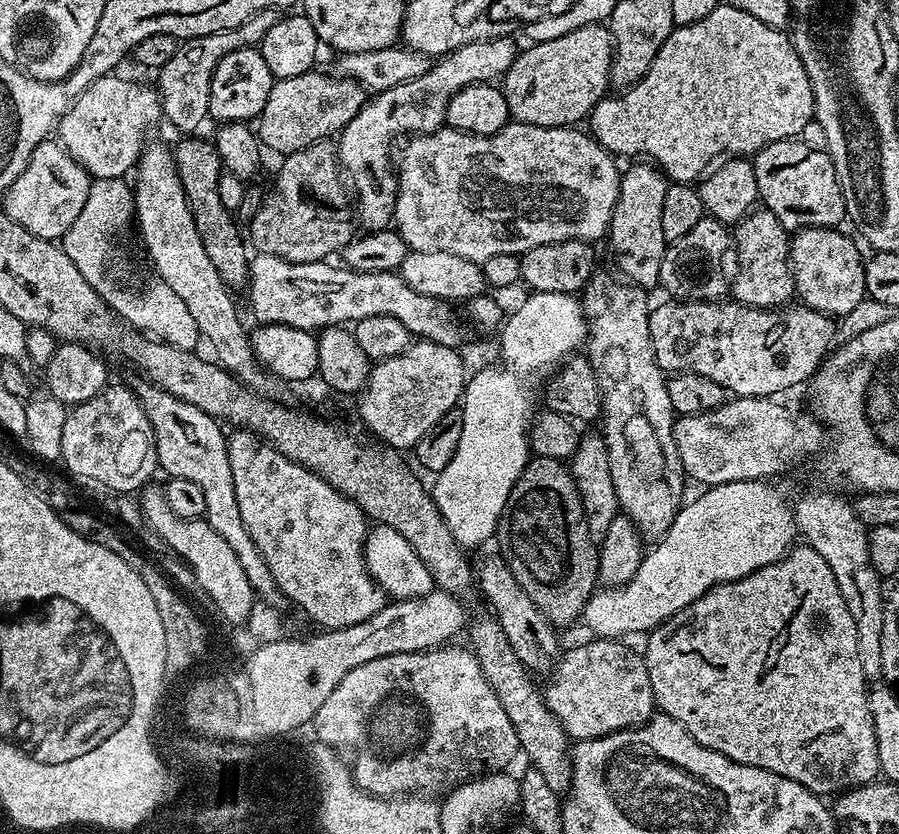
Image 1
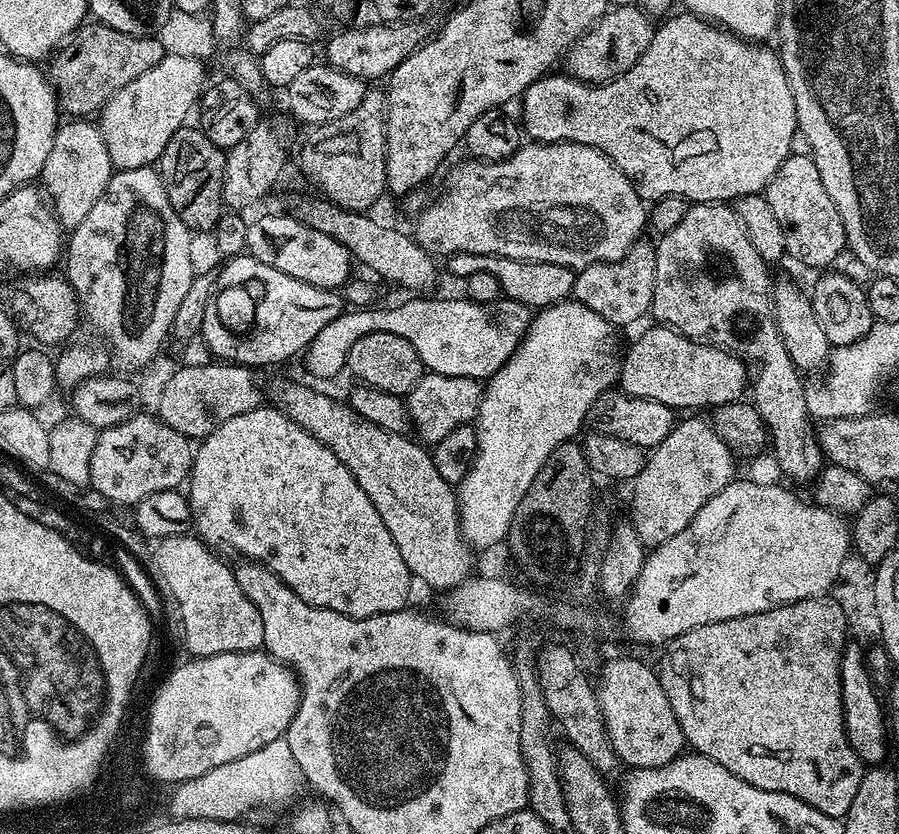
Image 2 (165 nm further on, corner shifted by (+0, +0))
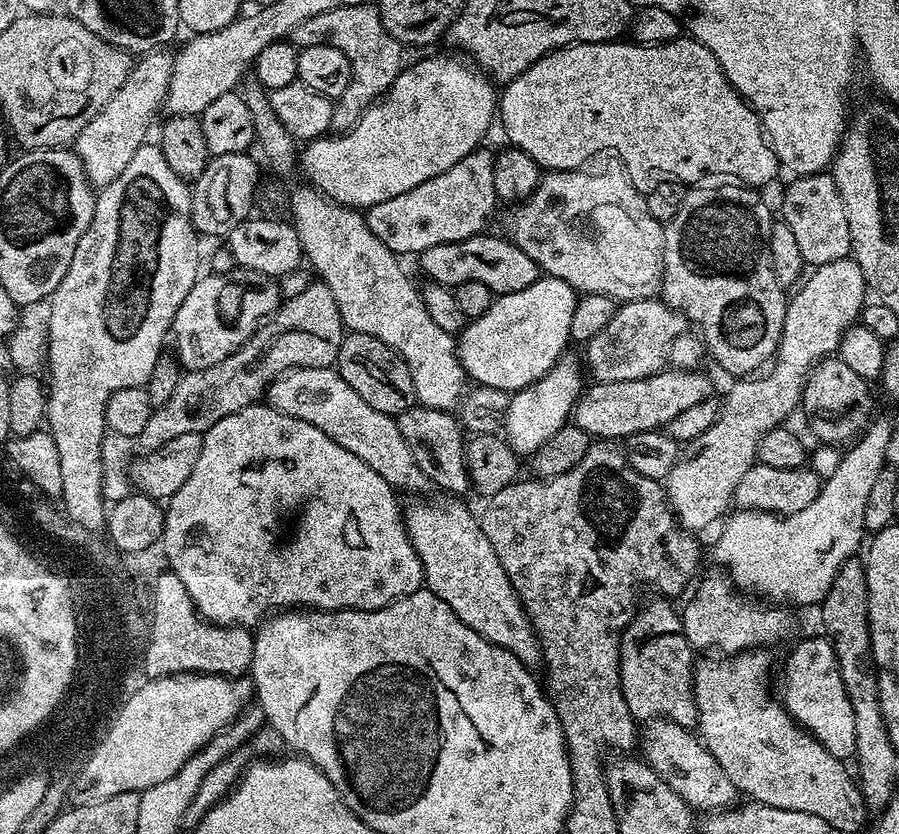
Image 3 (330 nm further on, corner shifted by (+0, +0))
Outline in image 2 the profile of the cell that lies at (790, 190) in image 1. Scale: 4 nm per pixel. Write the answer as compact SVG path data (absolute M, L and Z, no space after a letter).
M790 154L784 159L762 194L770 202L770 210L774 210L774 218L783 228L787 257L808 268L828 268L847 247L842 216L838 214L838 206L834 206L830 194L826 194L822 174L818 174L818 166L811 155L796 155Z

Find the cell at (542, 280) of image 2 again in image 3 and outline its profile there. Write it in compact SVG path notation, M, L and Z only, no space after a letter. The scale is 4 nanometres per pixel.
M481 234L458 242L430 246L430 250L419 253L421 270L428 275L427 279L431 283L445 284L447 288L454 289L462 282L482 282L482 286L490 286L496 296L526 290L526 286L540 279L542 273L534 258L518 250L518 246L503 235L488 235Z

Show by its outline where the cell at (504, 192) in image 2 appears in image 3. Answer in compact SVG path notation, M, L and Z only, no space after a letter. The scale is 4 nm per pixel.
M623 167L605 172L573 170L545 171L540 184L508 212L507 239L523 250L540 267L541 273L562 278L577 293L604 295L612 302L651 300L664 280L664 224L646 210L646 202L637 185L628 179Z

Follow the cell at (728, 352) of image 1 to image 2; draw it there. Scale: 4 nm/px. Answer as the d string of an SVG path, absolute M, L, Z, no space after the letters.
M667 326L648 328L622 356L619 391L634 398L650 398L673 410L711 410L720 404L735 404L745 395L750 369L737 356L707 342L691 340Z

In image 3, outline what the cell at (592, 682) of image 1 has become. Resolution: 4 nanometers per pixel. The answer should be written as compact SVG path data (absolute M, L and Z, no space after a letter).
M649 720L642 728L642 748L643 744L643 759L668 783L674 794L687 802L689 808L701 808L701 813L707 814L731 808L737 803L734 782L726 778L726 770L718 766L714 754L710 754L703 739L693 731L678 726L673 720Z

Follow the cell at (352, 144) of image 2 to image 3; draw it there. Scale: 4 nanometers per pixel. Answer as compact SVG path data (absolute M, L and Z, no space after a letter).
M362 2L358 6L342 6L334 10L326 10L326 14L314 14L314 18L306 18L306 22L302 22L302 26L298 26L292 31L290 40L297 46L329 44L334 46L334 50L342 50L342 54L346 54L348 65L352 71L352 78L348 82L346 90L335 101L332 122L336 126L339 126L339 124L344 124L340 126L355 124L364 110L369 108L371 104L375 104L387 92L389 86L395 82L406 64L406 59L404 60L405 49L389 34L386 26L382 26L380 10L375 3Z

